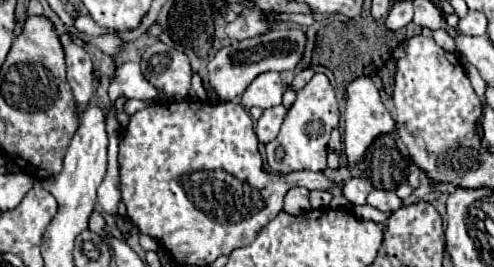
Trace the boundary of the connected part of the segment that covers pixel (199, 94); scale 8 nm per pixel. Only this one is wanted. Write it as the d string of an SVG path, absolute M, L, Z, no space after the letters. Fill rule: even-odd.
M193 72L192 75L189 97L191 100L194 100L196 102L206 102L208 99L207 92L202 83L202 79L196 72Z

